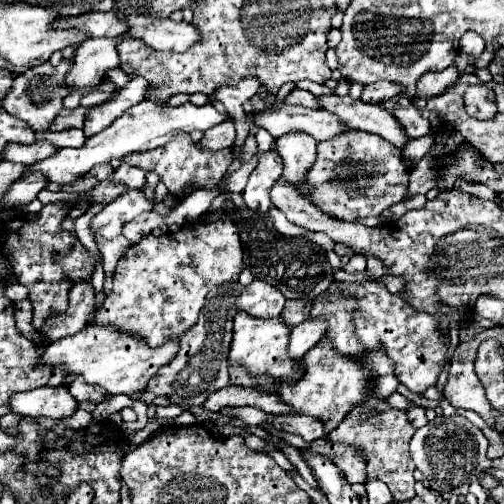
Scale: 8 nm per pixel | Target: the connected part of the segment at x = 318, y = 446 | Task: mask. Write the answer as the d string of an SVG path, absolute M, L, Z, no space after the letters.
M316 439L310 443L308 451L328 457L346 475L348 483L366 483L364 459L356 453L356 449L348 449L346 445L332 445L328 439Z

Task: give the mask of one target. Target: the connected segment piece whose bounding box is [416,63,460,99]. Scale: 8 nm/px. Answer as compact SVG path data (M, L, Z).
M452 63L450 67L446 67L444 71L436 71L436 73L426 73L424 77L420 77L420 85L416 89L416 97L436 97L442 95L444 91L448 91L456 81L458 81L460 71L456 69L456 65Z

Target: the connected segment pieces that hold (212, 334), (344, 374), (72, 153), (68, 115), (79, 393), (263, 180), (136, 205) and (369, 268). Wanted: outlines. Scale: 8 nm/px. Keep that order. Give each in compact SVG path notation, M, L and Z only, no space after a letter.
M254 279L248 287L236 285L220 285L214 287L200 311L200 317L188 333L180 337L180 349L174 355L174 359L168 365L162 365L158 373L148 381L146 391L152 395L164 395L170 397L172 405L204 405L204 401L210 397L210 393L222 389L228 385L228 349L224 349L224 341L228 343L232 339L232 319L238 311L246 311L248 315L254 315L258 319L270 319L278 317L280 309L284 307L284 295L278 287L264 283L260 279Z
M322 339L316 347L312 347L300 361L300 367L304 369L304 375L298 379L296 385L280 385L278 397L298 415L310 415L314 419L320 419L326 433L330 433L338 425L338 421L344 419L352 405L362 403L374 393L388 399L398 389L394 363L388 361L384 353L364 353L362 363L354 359L342 359L342 355L336 353L328 339Z
M144 99L136 105L132 105L128 111L124 111L110 127L106 127L104 131L92 135L84 147L72 149L72 147L62 147L58 149L54 155L46 157L44 161L26 165L22 177L34 175L34 173L42 173L48 181L52 183L72 183L74 179L86 175L92 167L102 165L102 163L112 163L114 159L124 161L126 155L136 153L136 151L148 151L148 149L156 149L160 145L166 145L172 137L176 137L180 131L184 133L192 133L196 129L206 131L214 125L218 125L224 119L232 119L228 117L228 113L218 113L210 103L204 107L196 107L190 101L180 105L180 107L168 107L168 105L158 105L150 99Z
M78 105L74 109L62 109L56 117L56 123L52 123L52 131L64 131L64 129L70 129L70 127L82 129L90 109L92 107L82 107L82 105Z
M76 377L70 385L68 385L68 391L70 395L76 399L76 401L90 401L90 403L100 403L104 401L104 389L96 389L94 385L88 385L84 379Z
M266 151L260 155L260 161L250 175L248 185L242 191L242 197L250 209L268 211L272 207L270 189L282 177L282 171L284 171L284 161L276 151Z
M130 191L120 195L116 201L108 203L90 223L90 231L104 239L114 239L122 233L122 225L132 221L142 211L150 211L154 207L152 199L146 199L144 191Z
M367 257L366 273L373 279L378 279L386 274L384 264L375 257Z

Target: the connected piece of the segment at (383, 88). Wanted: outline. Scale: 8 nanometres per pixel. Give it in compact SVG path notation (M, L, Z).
M380 81L380 83L372 83L372 85L364 85L360 101L364 103L382 103L390 97L396 95L396 85L392 85L390 81Z

